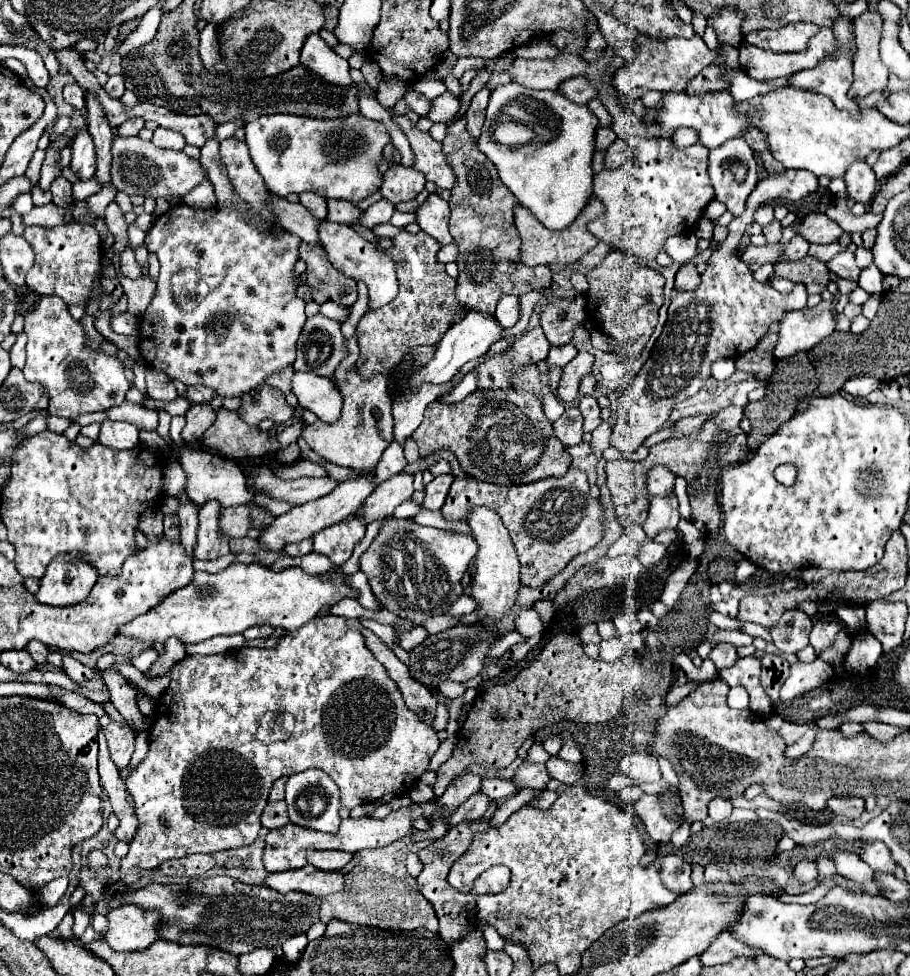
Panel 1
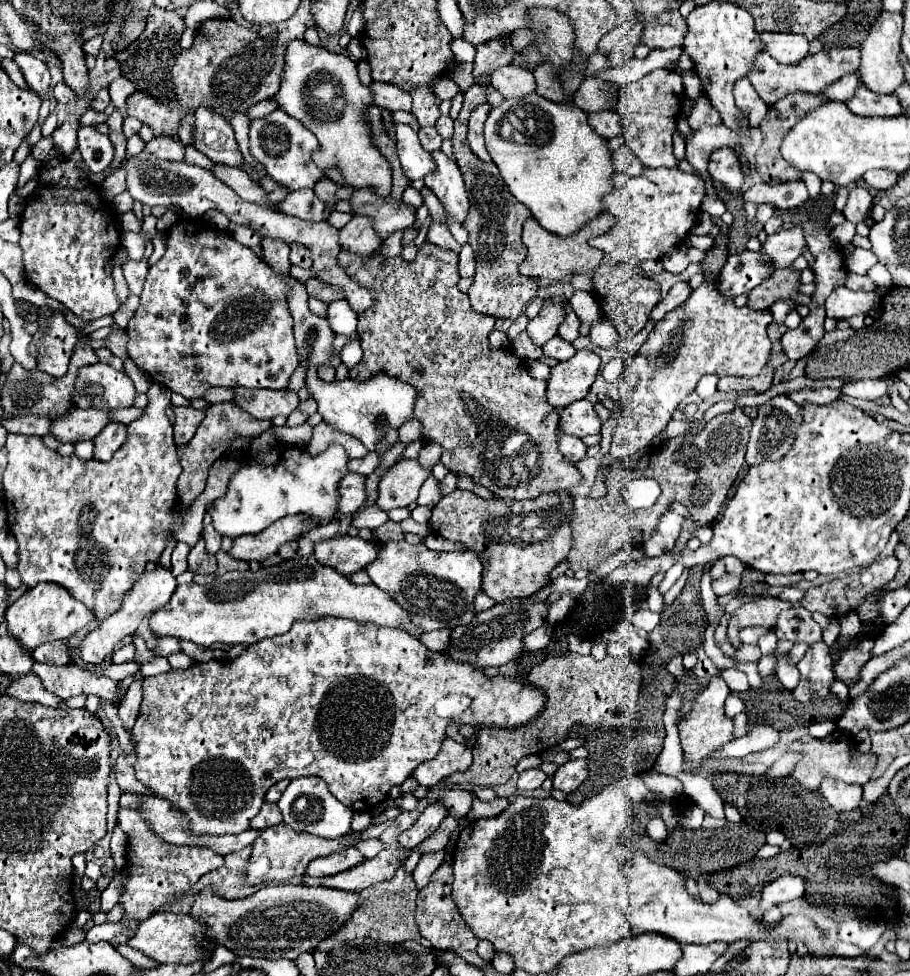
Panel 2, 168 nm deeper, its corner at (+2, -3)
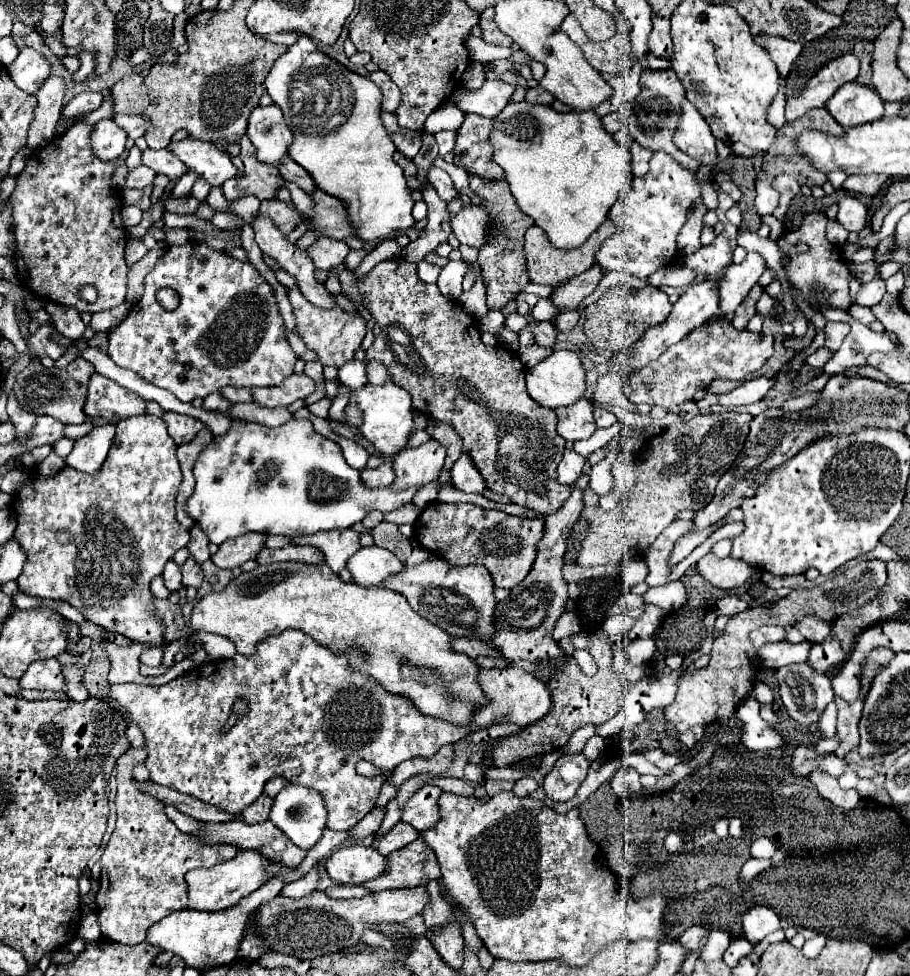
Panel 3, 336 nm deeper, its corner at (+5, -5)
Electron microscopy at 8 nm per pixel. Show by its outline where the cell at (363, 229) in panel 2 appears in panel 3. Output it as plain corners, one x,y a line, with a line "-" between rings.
318,237
308,249
308,257
312,259
314,267
318,269
332,269
334,265
340,265
344,257
348,255
350,247
344,241
334,241
328,237

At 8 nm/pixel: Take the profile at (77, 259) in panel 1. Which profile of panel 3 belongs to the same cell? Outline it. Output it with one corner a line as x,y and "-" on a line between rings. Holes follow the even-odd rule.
76,121
70,129
62,133
62,137
54,137
44,147
32,151
26,161
24,171
16,177
16,187
10,195
12,203
12,231
16,237
14,263
18,267
18,279
22,289
32,295
54,301
60,305
76,307
78,311
104,311
112,309
126,299
126,263
124,263
124,247
128,241
126,227
122,223
120,211
122,201
120,193
110,185
114,171
124,165
124,159
102,161
94,155
90,145
90,135
94,131
92,123
-
94,285
98,289
98,299
94,303
86,303
80,297
80,287

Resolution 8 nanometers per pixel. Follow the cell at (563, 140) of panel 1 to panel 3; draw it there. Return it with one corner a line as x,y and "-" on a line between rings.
526,101
510,103
498,121
494,121
490,143
494,147
494,159
504,169
518,207
546,231
550,243
558,249
580,247
600,227
614,201
632,185
634,179
630,151
604,131
600,117
594,111
558,113
546,105
532,105

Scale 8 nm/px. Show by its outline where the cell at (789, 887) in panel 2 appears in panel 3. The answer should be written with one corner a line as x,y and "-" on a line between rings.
764,905
752,907
750,911
746,911
746,915
742,919
744,937
752,945
760,943
766,935
770,935
778,929
780,929
780,917
770,907
764,907

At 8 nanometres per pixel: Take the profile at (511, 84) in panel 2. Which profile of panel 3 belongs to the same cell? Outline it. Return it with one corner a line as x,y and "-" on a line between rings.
484,81
478,91
462,91
454,93
454,101
458,109
466,113
476,113
482,117
496,119
504,105
510,101
516,85
508,85
504,81

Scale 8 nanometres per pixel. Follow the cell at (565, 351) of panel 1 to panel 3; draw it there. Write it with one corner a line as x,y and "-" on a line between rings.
534,321
532,323
532,331
534,331
534,341
538,345
544,347
554,347
556,343
556,329
550,321

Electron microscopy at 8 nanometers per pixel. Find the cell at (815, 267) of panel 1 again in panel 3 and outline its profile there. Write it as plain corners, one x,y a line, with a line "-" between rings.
754,285
752,289
750,289
750,293
746,295
746,299
740,303
740,307
738,307
738,311
734,313
734,327
738,329
738,331
742,331
744,327
746,327
746,323
756,315
756,301
758,301
758,297
764,293
764,289
760,287
760,285

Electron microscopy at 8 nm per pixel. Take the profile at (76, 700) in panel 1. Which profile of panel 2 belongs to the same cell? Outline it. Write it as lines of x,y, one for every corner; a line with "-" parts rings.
25,673
25,675
13,675
13,681
11,685
1,691
1,693
7,693
19,701
29,701
29,703
41,703
41,705
49,705
49,707
55,707
55,709
63,709
63,711
69,711
67,703
63,699
59,699
55,693
49,693
43,685
41,685
41,679
33,673

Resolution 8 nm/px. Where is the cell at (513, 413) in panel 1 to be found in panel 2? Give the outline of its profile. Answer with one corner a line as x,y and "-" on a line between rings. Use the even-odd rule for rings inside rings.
425,241
415,257
415,261
405,261
401,255
397,257
385,257
385,255
369,255
365,259
359,261
359,255
357,253
349,253
349,251
341,251
339,253
339,263
343,265
343,269
347,269
347,273
357,279
361,285
377,291
377,305
373,305
373,309
365,311
359,315
359,337
361,337
361,347
363,347
363,359
349,371
349,379
353,381
369,381
373,375
377,373
385,373
389,377
397,377
401,381
407,381
411,385
415,385
419,389
419,397
415,401
415,409
413,409
413,417
421,423
421,441
425,443
437,443
443,447
443,455
441,455
441,461
443,465
453,471
453,473
465,473
469,475
475,483
487,487
493,495
497,497
507,497
507,499
535,499
539,497
541,493
545,491
569,491
575,483
581,481
581,473
559,453
557,449
557,441
555,441
555,429
557,429
557,423
559,423
559,413
557,409
547,401
547,381
541,381
541,379
533,379
529,373
527,373
527,367
525,363
513,353
511,347
503,347
503,349
489,349
489,343
487,343
487,337
489,333
495,329
495,317
493,315
483,315
483,313
477,313
471,303
469,303
469,297
465,293
459,291
457,283
459,283
459,275
457,275
457,253
453,251
445,251
445,249
439,249
437,245
-
513,433
521,433
523,439
521,443
517,441
509,441
509,437

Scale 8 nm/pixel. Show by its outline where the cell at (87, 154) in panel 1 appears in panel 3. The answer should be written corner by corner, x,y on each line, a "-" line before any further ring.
104,119
96,123
94,135
94,155
100,159
114,159
120,157
126,149
126,131
114,123
114,119

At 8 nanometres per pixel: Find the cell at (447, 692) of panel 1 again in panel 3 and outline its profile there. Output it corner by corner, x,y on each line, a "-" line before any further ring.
330,529
313,535
298,535
292,537
294,545
314,545
326,555
326,563
332,567
334,573
340,573
348,559
362,547
360,535
350,529

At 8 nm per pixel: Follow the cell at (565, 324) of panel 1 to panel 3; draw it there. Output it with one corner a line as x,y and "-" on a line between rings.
572,309
572,311
562,311
562,313
558,315
558,329
560,329
560,331
568,331
568,329
572,329
572,327
578,323
578,319
580,319
580,315
578,315
576,309

